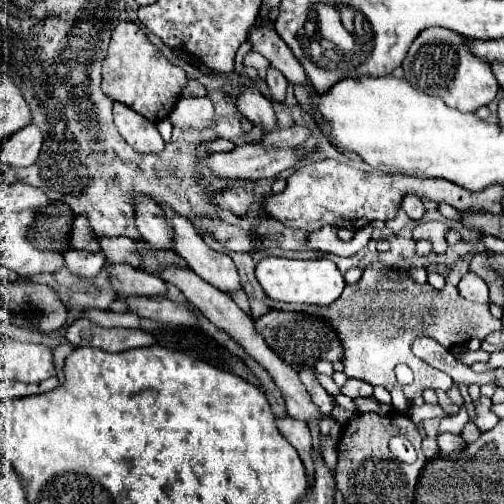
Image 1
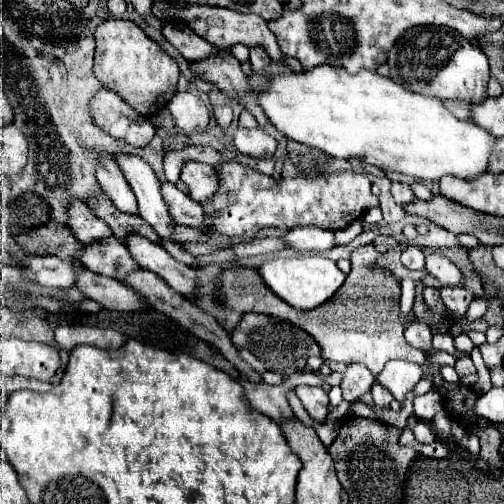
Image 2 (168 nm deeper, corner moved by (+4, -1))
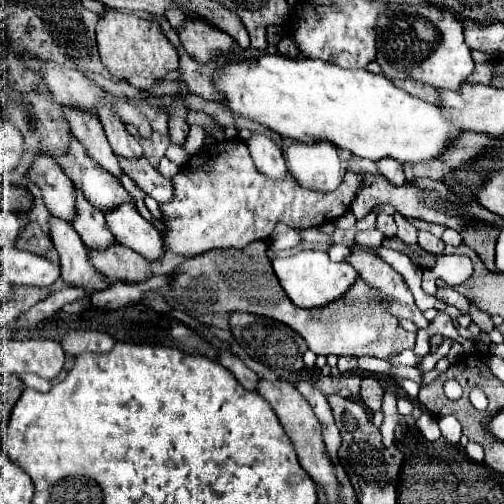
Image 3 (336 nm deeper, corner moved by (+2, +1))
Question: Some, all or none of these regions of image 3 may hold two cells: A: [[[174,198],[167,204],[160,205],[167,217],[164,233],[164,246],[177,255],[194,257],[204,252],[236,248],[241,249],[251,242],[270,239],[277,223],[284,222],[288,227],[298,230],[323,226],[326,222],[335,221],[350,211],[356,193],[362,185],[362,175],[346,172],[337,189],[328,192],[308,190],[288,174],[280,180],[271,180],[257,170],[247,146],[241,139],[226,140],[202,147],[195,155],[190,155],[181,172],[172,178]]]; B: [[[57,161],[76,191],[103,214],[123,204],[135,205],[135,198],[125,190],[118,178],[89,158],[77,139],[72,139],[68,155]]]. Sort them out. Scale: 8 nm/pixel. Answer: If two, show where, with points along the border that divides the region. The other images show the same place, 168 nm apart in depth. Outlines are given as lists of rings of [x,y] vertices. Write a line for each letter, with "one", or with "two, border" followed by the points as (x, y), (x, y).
A: one
B: one

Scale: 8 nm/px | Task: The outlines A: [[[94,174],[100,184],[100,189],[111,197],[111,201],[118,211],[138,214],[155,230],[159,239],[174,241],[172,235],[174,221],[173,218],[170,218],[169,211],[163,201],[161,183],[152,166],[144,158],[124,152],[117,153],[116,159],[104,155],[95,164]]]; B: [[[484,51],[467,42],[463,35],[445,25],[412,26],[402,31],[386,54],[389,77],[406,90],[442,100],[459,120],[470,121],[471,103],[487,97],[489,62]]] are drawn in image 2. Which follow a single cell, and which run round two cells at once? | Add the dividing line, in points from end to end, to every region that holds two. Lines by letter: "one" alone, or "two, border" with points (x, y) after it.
A: two, border (116, 159), (116, 164), (134, 195), (138, 213)
B: two, border (442, 101), (448, 98), (465, 100), (470, 103)

